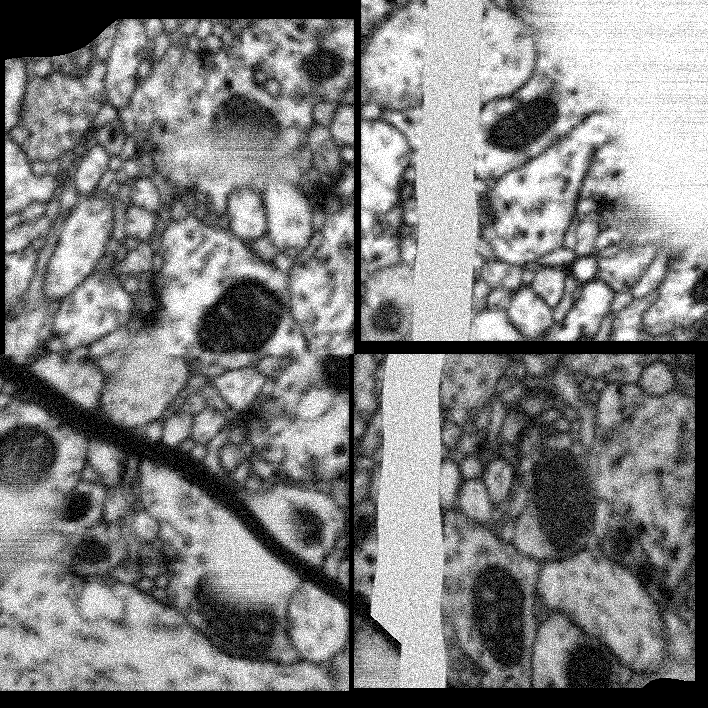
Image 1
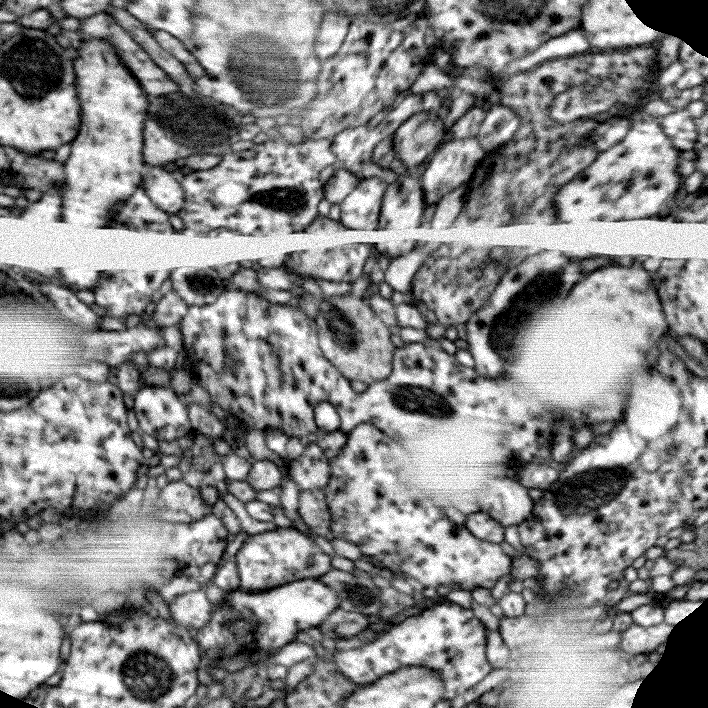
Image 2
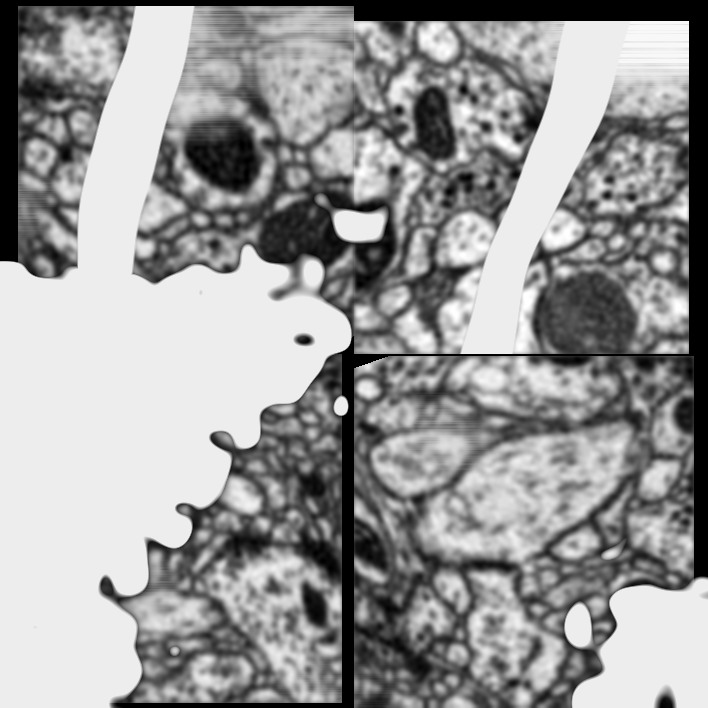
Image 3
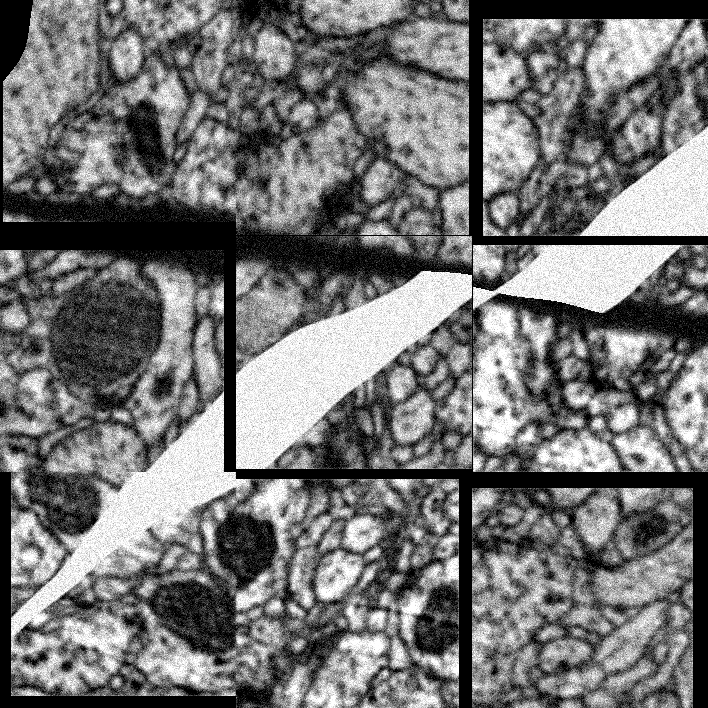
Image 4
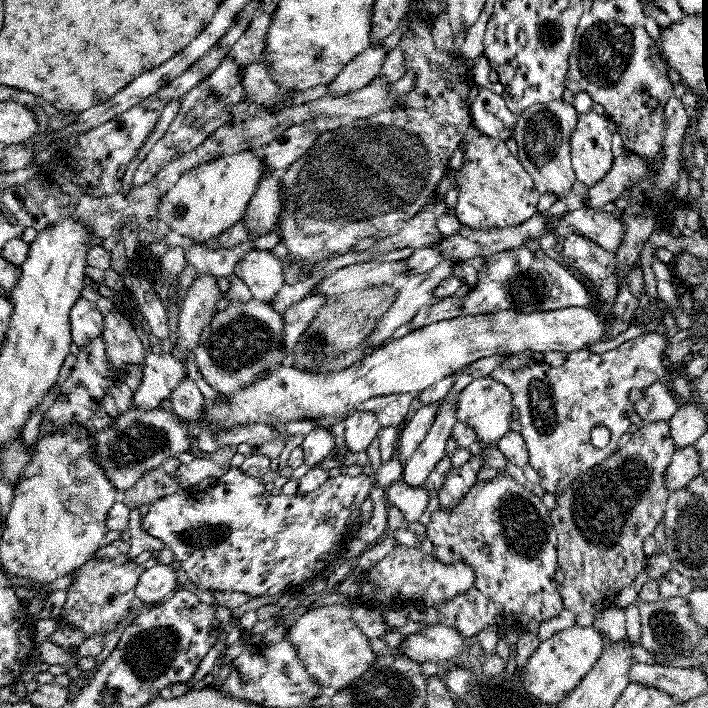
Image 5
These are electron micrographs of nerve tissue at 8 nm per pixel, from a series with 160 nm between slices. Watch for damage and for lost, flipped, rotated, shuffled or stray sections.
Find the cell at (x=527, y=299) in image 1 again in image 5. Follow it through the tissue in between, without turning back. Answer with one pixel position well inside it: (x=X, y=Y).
(x=209, y=198)

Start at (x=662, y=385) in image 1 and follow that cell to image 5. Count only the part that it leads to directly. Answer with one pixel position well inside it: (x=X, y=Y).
(x=7, y=123)

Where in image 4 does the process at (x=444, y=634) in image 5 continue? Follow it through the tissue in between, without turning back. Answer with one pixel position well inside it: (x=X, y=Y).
(x=595, y=521)

